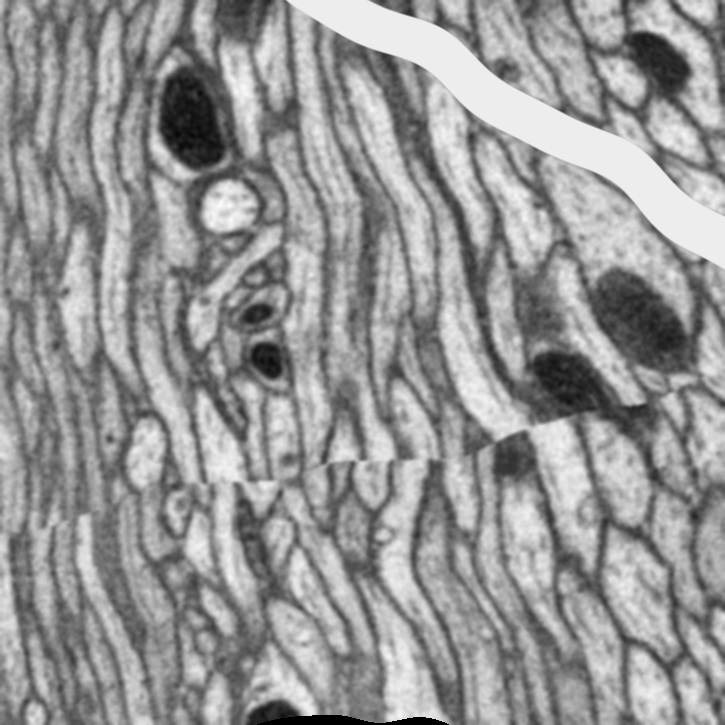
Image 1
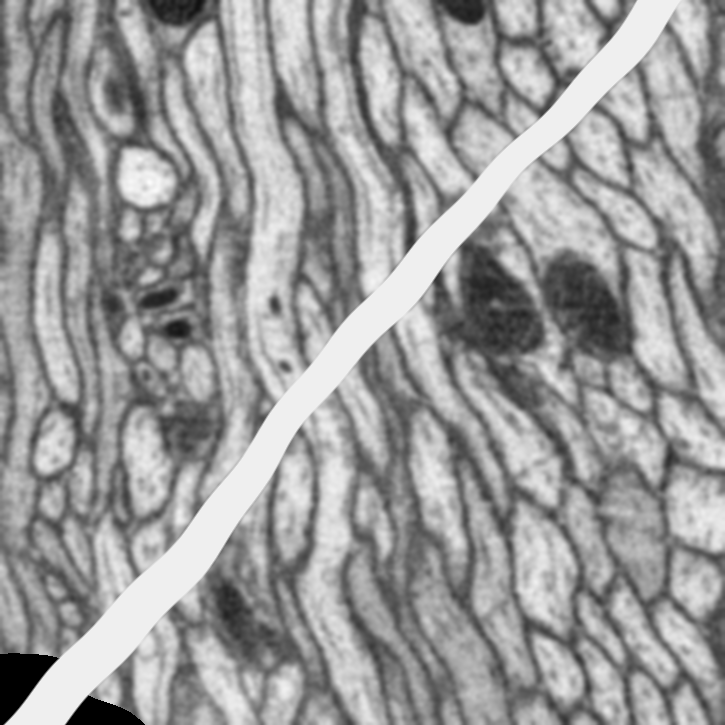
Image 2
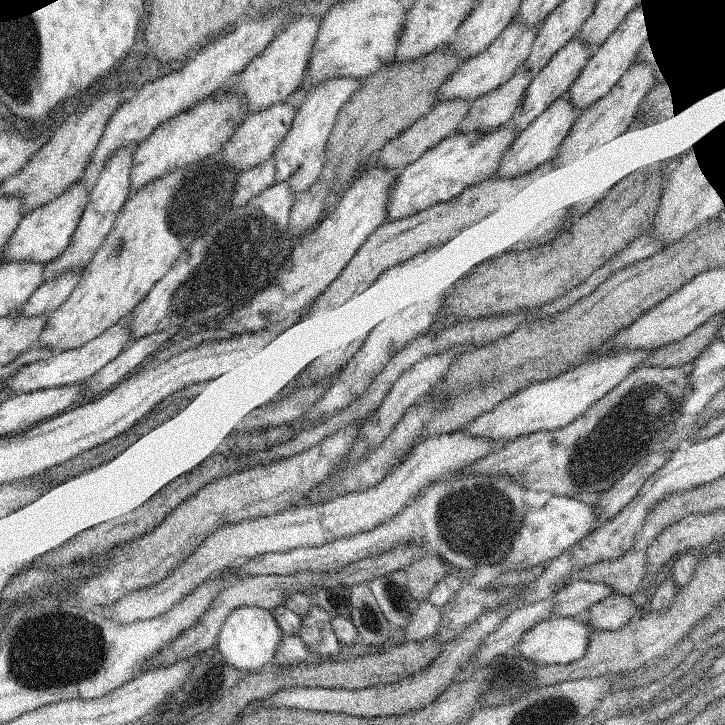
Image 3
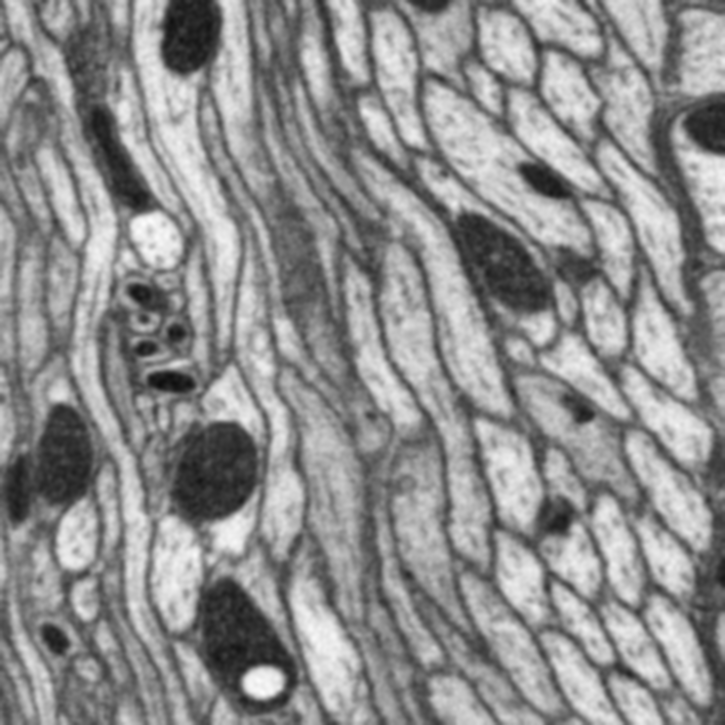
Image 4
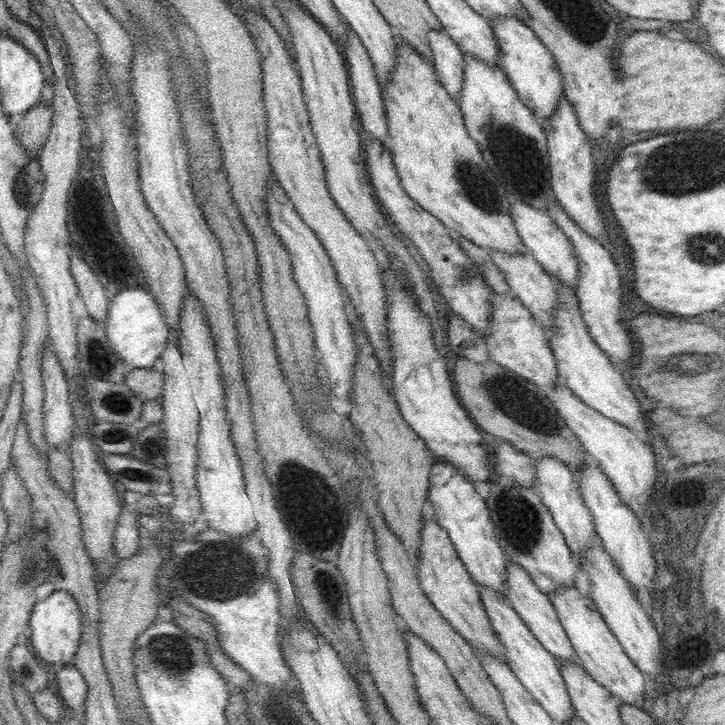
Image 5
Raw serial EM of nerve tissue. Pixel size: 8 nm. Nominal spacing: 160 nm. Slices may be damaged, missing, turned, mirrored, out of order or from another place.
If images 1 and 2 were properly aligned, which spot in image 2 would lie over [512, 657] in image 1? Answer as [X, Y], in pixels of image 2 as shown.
[435, 675]

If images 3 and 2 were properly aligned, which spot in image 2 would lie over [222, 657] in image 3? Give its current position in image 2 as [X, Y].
[127, 146]

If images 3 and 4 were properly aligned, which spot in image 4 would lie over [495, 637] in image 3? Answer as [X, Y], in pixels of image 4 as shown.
[113, 454]

